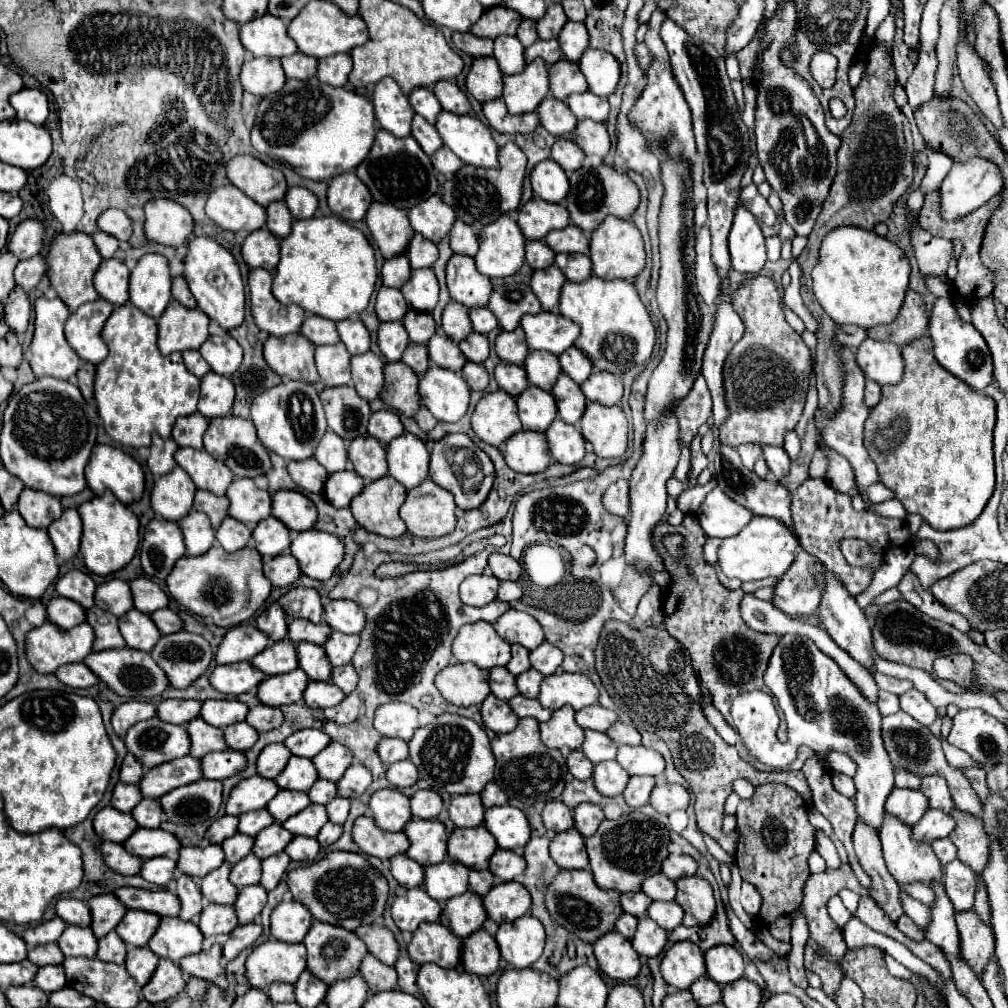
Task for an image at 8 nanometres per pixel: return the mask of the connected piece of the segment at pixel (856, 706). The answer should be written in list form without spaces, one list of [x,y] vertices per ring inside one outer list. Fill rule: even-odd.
[[[781,637],[767,665],[765,685],[777,695],[777,703],[785,713],[789,727],[787,743],[807,745],[815,753],[841,751],[859,765],[855,775],[857,813],[865,825],[879,831],[885,817],[883,805],[893,789],[893,765],[883,747],[879,709],[871,705],[853,681],[845,677],[841,667],[807,637]]]

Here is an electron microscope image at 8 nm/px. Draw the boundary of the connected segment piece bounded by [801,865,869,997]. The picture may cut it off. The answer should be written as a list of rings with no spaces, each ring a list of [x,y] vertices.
[[[841,865],[839,869],[831,871],[823,871],[823,873],[817,873],[817,875],[809,875],[807,883],[805,883],[805,889],[803,889],[803,903],[801,903],[801,909],[805,913],[805,919],[809,923],[809,939],[804,949],[804,966],[807,971],[813,971],[821,977],[823,981],[823,991],[829,995],[829,997],[835,997],[837,993],[837,987],[839,987],[839,981],[843,979],[843,973],[839,969],[839,959],[845,955],[847,951],[847,945],[845,945],[845,939],[843,939],[843,931],[833,923],[833,919],[829,917],[827,913],[827,901],[837,895],[841,889],[850,889],[855,893],[859,893],[860,896],[869,896],[868,888],[861,887],[859,881],[855,879],[853,871],[849,865]]]

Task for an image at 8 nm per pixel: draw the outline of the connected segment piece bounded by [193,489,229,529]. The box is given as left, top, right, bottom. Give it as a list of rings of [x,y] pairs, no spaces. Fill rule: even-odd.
[[[197,491],[195,493],[195,501],[193,501],[193,509],[207,513],[211,527],[217,529],[221,525],[221,521],[227,517],[227,497],[217,497],[213,493],[207,491]]]

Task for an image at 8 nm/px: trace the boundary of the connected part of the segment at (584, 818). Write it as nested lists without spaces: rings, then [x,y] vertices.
[[[581,803],[573,809],[573,821],[575,821],[575,829],[579,829],[579,833],[583,837],[589,837],[597,831],[599,823],[603,821],[603,809],[599,805],[593,803]]]

